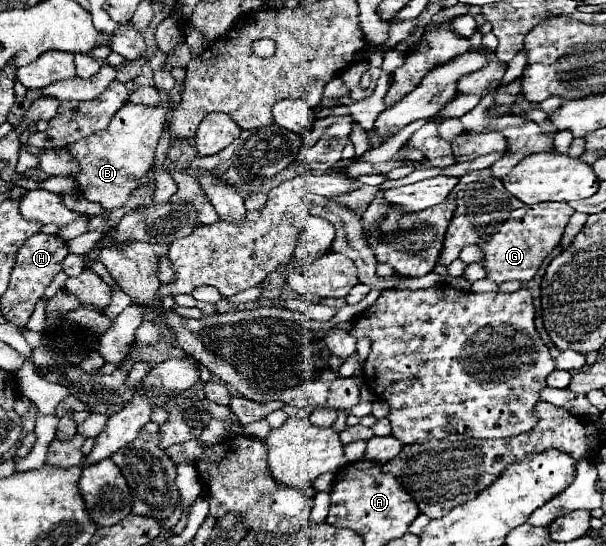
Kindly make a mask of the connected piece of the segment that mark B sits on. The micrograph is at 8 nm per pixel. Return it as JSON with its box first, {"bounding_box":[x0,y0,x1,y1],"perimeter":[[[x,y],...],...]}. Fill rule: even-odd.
{"bounding_box":[68,92,168,210],"perimeter":[[[160,92],[160,106],[138,106],[127,102],[114,114],[106,130],[90,134],[68,146],[70,154],[78,160],[80,172],[74,176],[80,194],[100,204],[106,210],[120,208],[138,186],[138,178],[152,168],[156,144],[160,140],[164,118],[168,112],[168,92]]]}

